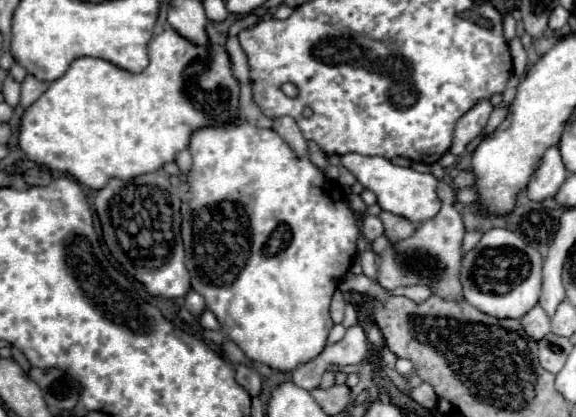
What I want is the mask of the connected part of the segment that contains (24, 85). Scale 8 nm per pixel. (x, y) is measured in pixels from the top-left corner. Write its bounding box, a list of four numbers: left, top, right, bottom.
[19,75,49,109]

